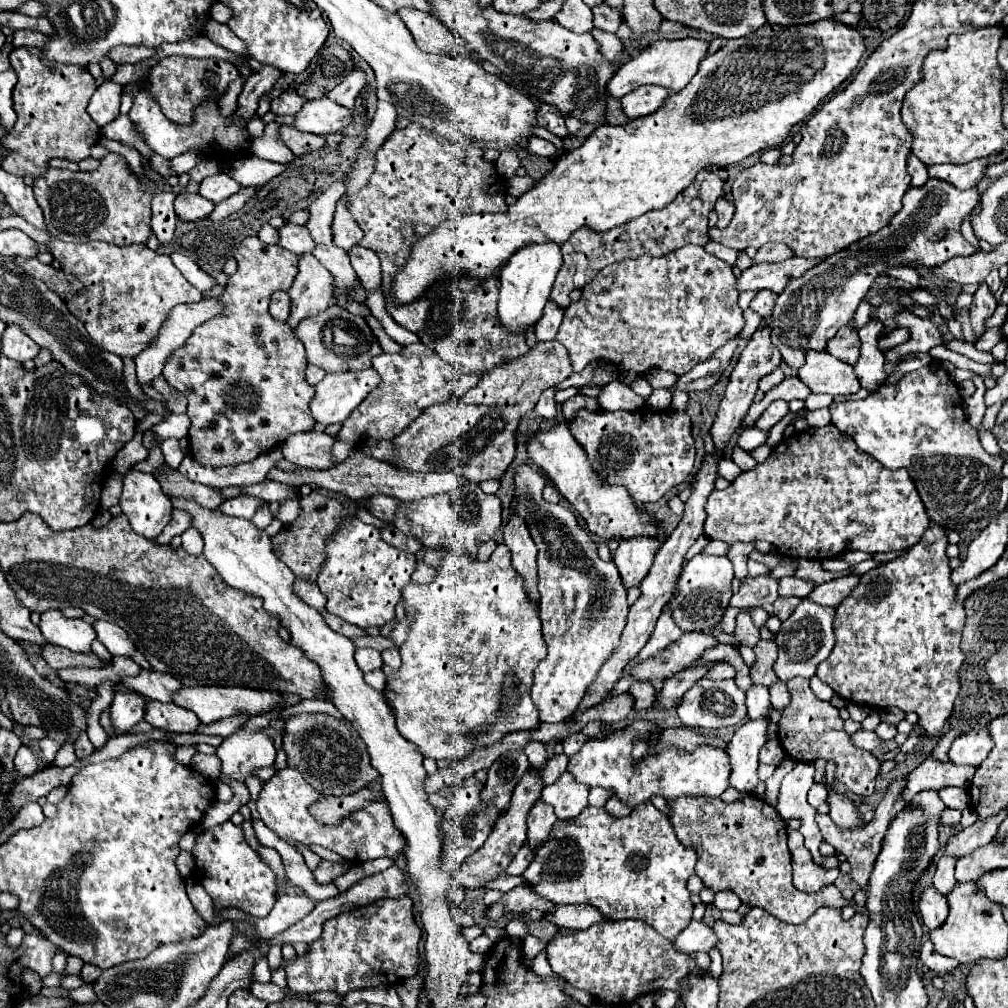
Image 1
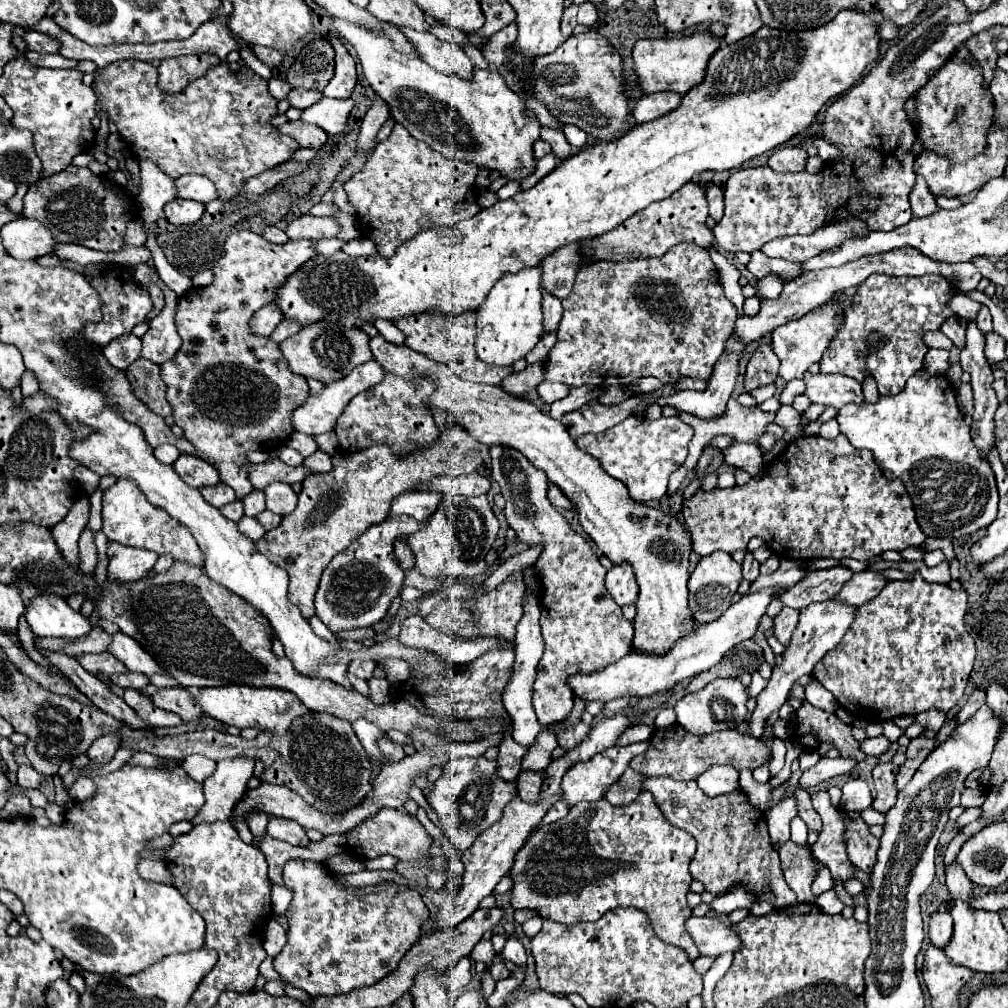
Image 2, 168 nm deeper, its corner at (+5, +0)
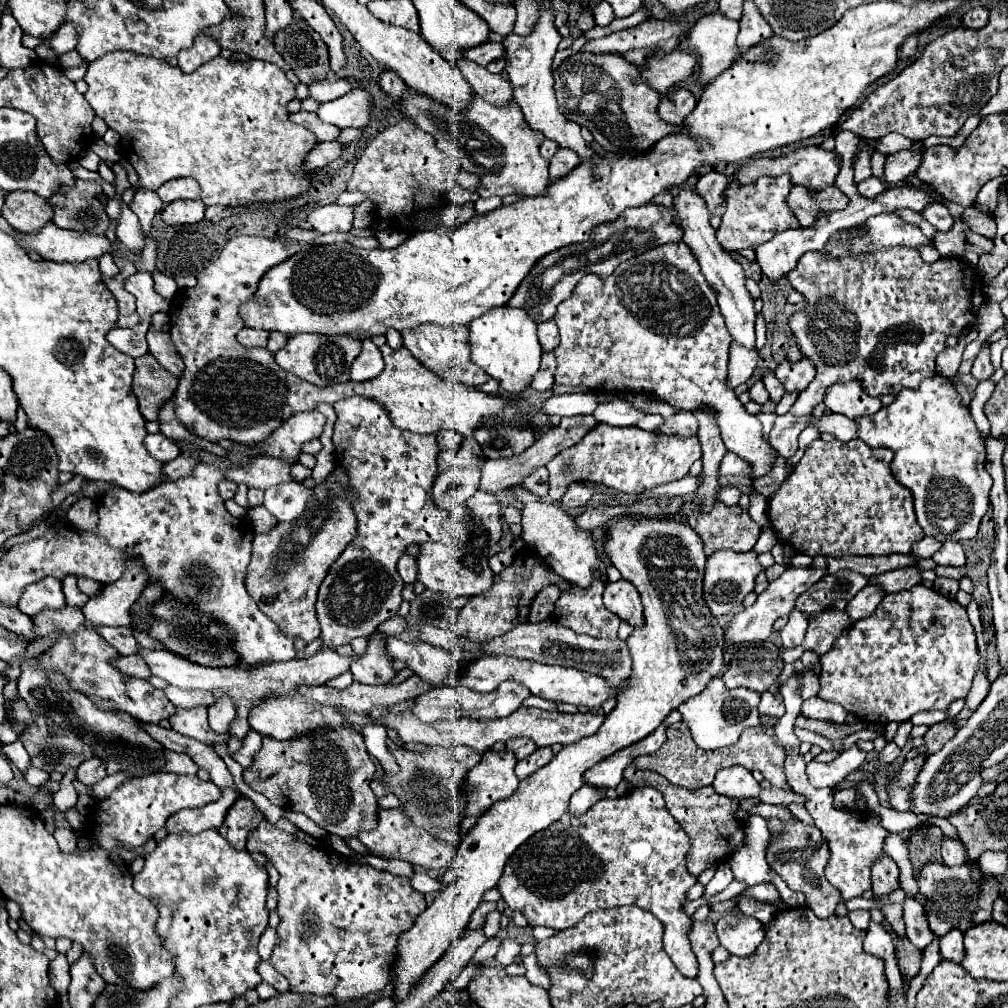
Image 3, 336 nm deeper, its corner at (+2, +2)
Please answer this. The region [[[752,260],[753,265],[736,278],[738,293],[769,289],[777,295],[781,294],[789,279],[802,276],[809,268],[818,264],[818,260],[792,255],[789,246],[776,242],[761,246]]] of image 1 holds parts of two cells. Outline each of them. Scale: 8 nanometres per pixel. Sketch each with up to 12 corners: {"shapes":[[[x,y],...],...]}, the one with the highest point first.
{"shapes":[[[768,242],[757,249],[753,265],[791,258],[786,244]],[[791,255],[752,265],[736,278],[736,290],[769,289],[778,295],[789,279],[818,260]]]}

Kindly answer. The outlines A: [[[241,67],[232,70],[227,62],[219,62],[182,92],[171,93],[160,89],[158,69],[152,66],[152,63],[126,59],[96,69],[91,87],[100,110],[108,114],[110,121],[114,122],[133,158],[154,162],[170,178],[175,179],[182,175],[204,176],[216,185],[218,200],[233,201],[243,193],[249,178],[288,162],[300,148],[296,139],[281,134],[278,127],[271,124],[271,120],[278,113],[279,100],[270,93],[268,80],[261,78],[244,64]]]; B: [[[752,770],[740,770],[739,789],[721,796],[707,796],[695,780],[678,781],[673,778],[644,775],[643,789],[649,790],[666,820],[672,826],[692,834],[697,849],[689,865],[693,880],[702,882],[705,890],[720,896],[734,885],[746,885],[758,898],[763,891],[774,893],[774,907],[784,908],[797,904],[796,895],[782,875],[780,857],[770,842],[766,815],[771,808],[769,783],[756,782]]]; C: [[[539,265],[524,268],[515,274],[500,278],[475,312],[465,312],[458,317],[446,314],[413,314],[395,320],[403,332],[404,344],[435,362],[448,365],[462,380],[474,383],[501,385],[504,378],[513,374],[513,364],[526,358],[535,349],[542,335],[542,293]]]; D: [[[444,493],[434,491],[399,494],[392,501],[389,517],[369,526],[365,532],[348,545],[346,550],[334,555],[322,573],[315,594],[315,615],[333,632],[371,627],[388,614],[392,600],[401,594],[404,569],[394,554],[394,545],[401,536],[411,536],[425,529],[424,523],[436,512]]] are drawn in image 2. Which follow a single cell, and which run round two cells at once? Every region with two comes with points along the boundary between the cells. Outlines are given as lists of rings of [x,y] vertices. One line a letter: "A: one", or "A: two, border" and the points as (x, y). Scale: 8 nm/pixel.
A: one
B: two, border (739, 788), (748, 801), (764, 813)
C: two, border (475, 312), (474, 346), (476, 356), (488, 364), (509, 365), (511, 367)
D: two, border (389, 516), (404, 514), (424, 522)

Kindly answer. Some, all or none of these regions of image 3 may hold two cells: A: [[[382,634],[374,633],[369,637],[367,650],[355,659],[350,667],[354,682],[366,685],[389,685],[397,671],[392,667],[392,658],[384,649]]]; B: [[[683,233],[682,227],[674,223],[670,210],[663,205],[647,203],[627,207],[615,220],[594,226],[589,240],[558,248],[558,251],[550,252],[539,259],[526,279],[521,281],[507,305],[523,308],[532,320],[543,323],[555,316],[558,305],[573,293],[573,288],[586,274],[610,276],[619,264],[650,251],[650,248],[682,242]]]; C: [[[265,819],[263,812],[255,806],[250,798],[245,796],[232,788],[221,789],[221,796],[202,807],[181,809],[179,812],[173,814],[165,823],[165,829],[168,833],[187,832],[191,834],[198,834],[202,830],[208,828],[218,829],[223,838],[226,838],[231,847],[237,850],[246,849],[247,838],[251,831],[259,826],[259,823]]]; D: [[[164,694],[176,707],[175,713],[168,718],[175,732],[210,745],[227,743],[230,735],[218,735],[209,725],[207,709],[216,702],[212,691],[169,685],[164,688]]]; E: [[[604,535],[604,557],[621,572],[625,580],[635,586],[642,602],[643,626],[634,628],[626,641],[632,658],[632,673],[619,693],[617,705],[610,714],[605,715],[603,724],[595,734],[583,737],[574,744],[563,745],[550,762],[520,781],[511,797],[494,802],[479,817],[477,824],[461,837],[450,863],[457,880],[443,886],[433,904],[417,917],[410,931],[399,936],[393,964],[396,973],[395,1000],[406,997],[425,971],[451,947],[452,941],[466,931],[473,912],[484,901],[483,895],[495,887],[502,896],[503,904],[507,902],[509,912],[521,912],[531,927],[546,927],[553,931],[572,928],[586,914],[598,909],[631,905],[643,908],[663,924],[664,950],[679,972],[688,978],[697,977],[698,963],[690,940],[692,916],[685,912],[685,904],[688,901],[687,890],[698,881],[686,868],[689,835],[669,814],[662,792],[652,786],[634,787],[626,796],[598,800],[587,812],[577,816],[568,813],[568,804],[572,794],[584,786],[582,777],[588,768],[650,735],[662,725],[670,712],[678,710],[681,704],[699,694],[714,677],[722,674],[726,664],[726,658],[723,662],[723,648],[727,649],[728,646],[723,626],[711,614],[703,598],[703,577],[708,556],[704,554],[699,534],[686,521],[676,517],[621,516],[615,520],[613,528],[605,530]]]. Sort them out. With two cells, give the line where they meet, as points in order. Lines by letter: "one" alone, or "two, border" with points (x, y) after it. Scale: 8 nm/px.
A: one
B: one
C: two, border (242, 796), (238, 797), (231, 804), (226, 811), (222, 824), (217, 828)
D: two, border (176, 707), (192, 707), (194, 705), (205, 705), (207, 707)
E: two, border (567, 813), (563, 813), (549, 826), (535, 832), (510, 856), (506, 861), (496, 886)

